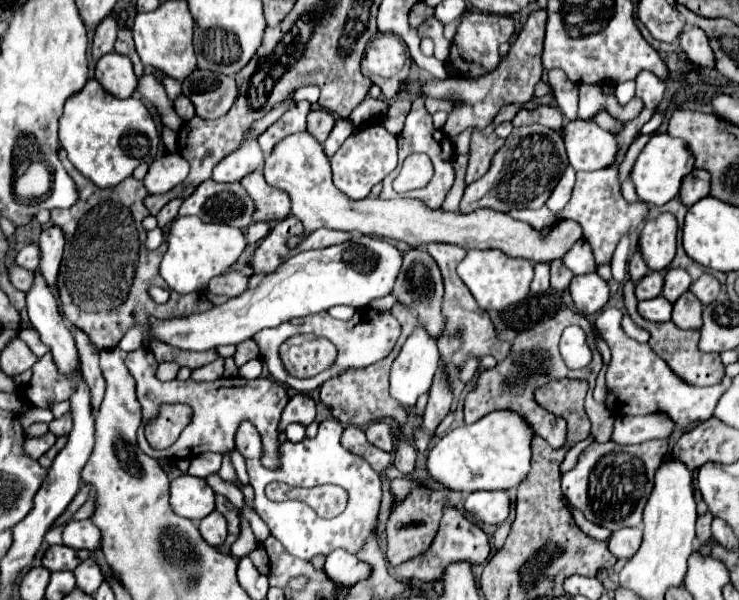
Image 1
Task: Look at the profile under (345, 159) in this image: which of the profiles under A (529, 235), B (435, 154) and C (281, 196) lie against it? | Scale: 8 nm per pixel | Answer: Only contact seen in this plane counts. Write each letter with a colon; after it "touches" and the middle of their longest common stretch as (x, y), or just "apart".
A: touches (338, 188)
B: touches (397, 158)
C: apart

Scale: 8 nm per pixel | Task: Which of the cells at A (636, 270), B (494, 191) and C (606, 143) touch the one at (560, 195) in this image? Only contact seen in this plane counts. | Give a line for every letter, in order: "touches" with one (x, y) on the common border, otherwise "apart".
A: apart
B: touches (555, 185)
C: touches (572, 167)

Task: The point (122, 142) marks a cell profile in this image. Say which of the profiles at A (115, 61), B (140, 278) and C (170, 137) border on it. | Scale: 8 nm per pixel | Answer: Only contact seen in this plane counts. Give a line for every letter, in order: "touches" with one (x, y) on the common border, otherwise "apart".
A: touches (110, 92)
B: touches (86, 176)
C: touches (160, 137)

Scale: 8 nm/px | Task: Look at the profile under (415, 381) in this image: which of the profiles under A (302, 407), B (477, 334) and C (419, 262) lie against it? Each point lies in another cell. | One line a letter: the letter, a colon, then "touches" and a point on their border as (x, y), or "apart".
A: apart
B: touches (438, 350)
C: touches (428, 332)

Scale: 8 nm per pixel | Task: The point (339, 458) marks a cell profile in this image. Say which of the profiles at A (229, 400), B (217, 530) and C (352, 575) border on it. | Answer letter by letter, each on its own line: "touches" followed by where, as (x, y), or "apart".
A: touches (261, 444)
B: apart
C: touches (341, 548)

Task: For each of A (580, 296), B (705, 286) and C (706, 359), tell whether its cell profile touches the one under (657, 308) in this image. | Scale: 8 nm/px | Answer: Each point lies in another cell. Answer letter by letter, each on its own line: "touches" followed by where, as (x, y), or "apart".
A: apart
B: apart
C: touches (646, 318)

